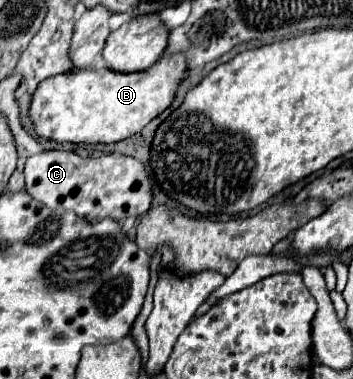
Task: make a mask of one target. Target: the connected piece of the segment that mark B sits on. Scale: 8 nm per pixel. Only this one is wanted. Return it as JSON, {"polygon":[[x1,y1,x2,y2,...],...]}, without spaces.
{"polygon":[[182,55,160,57,152,67,138,73,116,73,106,67,68,71,48,77,30,99,28,115,38,115,34,129,42,139,58,143,118,143,138,135,174,99,186,73]]}

